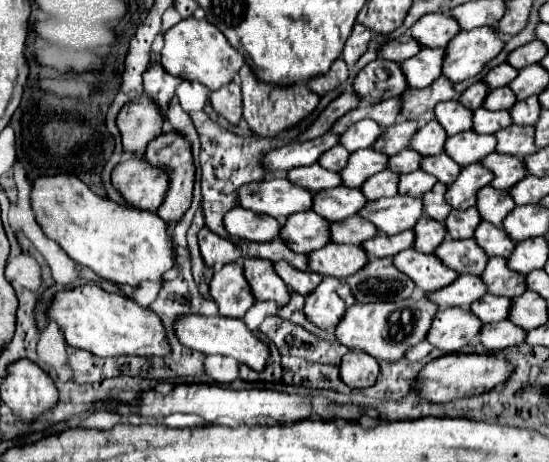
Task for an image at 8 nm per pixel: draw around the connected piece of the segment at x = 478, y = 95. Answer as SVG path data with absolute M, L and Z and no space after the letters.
M477 82L477 84L469 86L469 88L459 96L459 102L461 102L463 106L467 106L469 110L477 110L477 108L483 106L483 100L487 98L487 94L489 94L487 84L485 84L485 82Z

